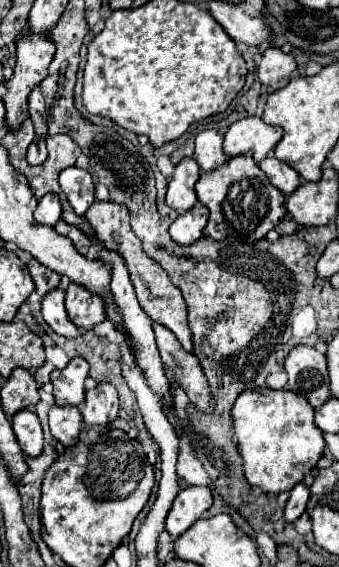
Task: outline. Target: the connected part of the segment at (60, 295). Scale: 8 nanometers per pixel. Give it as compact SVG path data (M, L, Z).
M62 287L48 291L46 297L42 299L42 317L52 327L54 333L64 335L64 337L78 335L78 327L68 319L66 309L64 309L64 289Z

